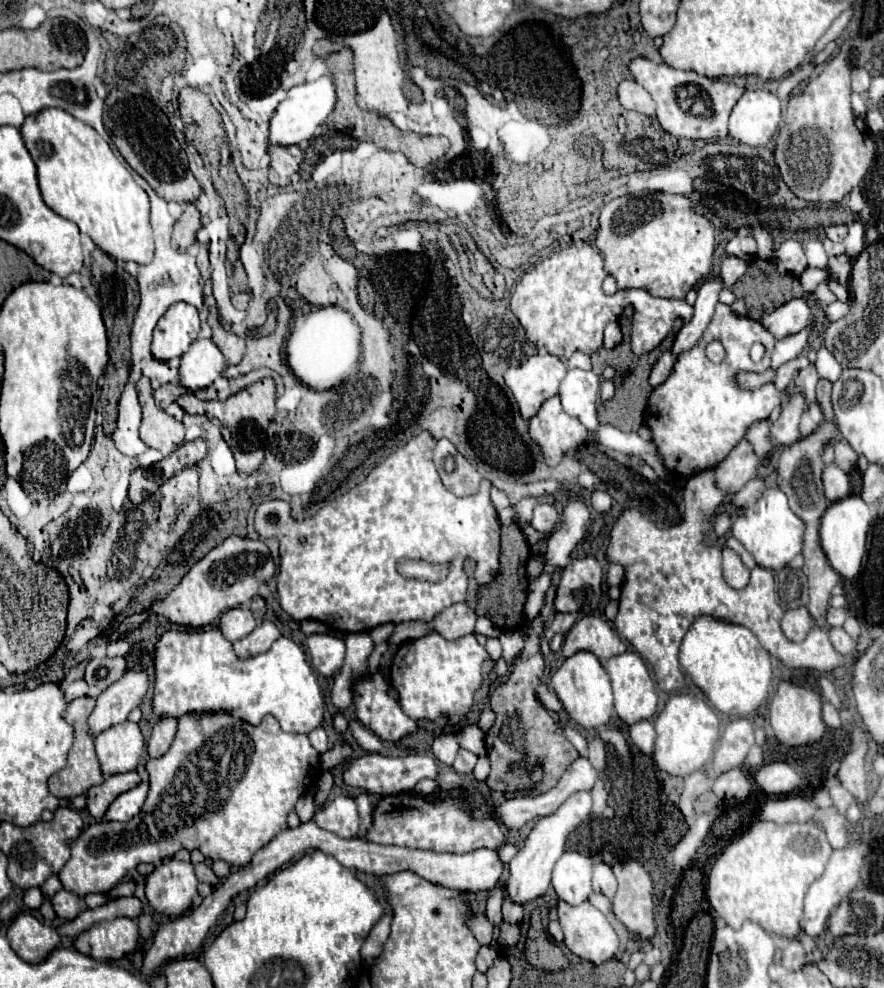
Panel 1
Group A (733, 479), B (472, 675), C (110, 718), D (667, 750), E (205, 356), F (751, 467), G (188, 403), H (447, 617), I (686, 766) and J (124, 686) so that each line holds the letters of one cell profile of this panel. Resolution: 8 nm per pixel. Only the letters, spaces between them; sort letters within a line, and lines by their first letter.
A F
B
C J
D I
E
G
H

